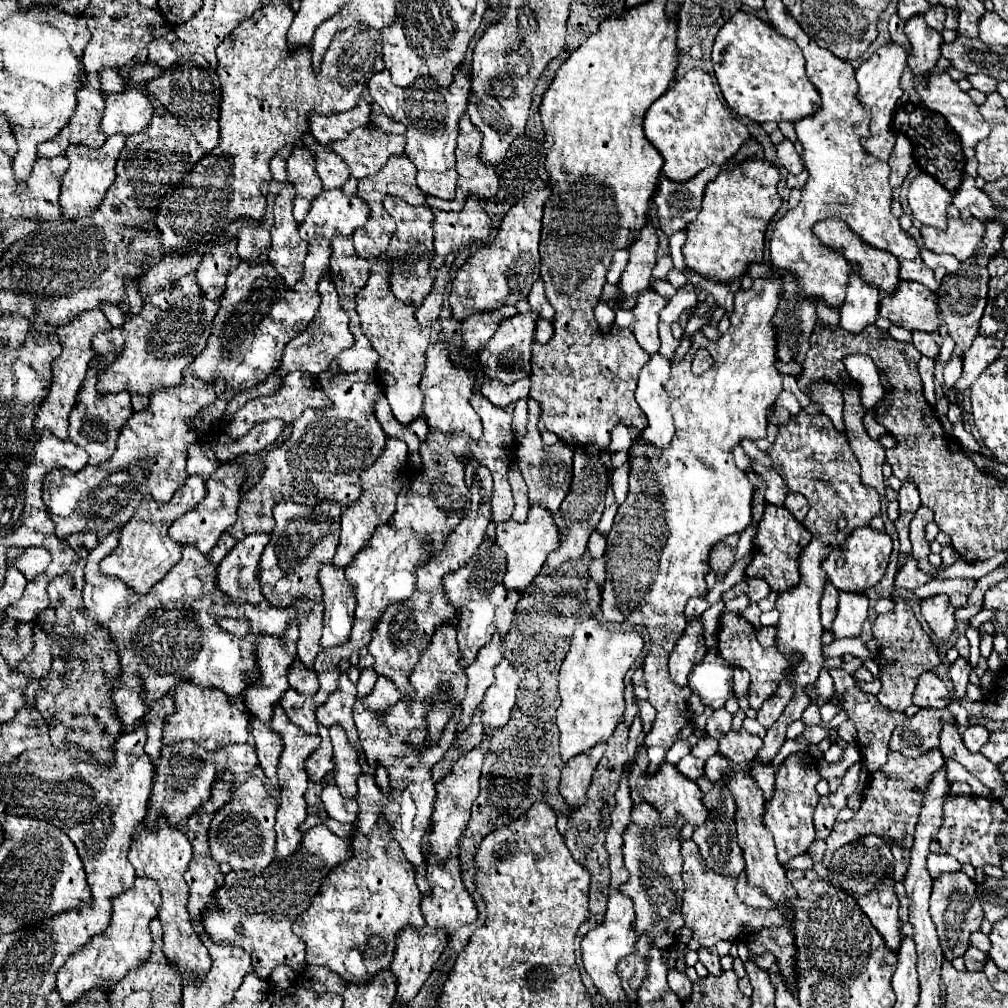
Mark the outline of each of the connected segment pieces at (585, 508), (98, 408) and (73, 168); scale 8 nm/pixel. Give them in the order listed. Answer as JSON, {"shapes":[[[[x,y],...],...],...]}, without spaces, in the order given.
{"shapes":[[[[583,448],[575,450],[573,456],[573,484],[569,494],[565,496],[561,508],[553,514],[553,520],[559,528],[559,548],[553,550],[547,558],[547,566],[551,570],[557,570],[563,562],[567,560],[579,560],[583,556],[583,552],[587,550],[587,542],[591,532],[597,528],[597,522],[605,510],[605,500],[601,500],[605,496],[609,484],[609,476],[607,476],[607,468],[603,466],[601,460],[591,460],[583,454]]],[[[107,356],[103,362],[89,366],[85,384],[81,388],[81,394],[77,398],[77,406],[73,408],[71,416],[69,416],[69,440],[73,444],[77,444],[79,448],[83,448],[89,454],[89,464],[97,466],[103,464],[105,460],[109,460],[109,456],[115,450],[117,444],[117,436],[125,424],[125,420],[129,420],[131,416],[131,402],[129,402],[129,392],[119,392],[119,394],[105,394],[99,398],[99,394],[95,392],[95,376],[97,370],[101,370],[109,360],[113,360],[113,356]]],[[[117,134],[117,136],[109,136],[105,140],[103,148],[99,148],[99,150],[89,150],[85,146],[73,146],[67,150],[69,168],[63,176],[61,196],[59,196],[63,216],[67,216],[71,220],[73,218],[85,218],[87,214],[91,214],[99,208],[101,200],[105,198],[107,190],[111,188],[111,184],[115,180],[115,164],[119,160],[123,146],[125,146],[125,136]]]]}

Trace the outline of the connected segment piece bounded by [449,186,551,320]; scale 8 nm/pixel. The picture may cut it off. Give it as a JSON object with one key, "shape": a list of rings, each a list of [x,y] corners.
{"shape":[[[541,188],[525,192],[513,208],[503,216],[499,234],[489,244],[481,246],[457,272],[453,290],[449,296],[451,316],[455,320],[469,318],[471,314],[491,312],[501,306],[517,306],[521,298],[529,296],[531,286],[540,278],[541,258],[539,253],[543,208],[551,198],[551,190]]]}

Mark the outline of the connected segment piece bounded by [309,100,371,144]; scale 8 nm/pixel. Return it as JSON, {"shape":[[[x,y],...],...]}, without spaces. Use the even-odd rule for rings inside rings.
{"shape":[[[361,100],[349,112],[331,114],[331,116],[311,114],[311,118],[309,118],[309,132],[321,144],[329,144],[331,140],[345,138],[353,128],[359,128],[359,126],[369,124],[369,114],[371,114],[371,106],[369,106],[367,100]]]}

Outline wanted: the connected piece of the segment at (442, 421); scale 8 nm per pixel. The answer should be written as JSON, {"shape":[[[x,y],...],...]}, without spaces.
{"shape":[[[443,342],[431,344],[427,348],[425,356],[427,356],[427,362],[425,362],[425,372],[423,372],[419,388],[425,394],[423,416],[425,416],[425,422],[427,422],[429,430],[441,430],[445,434],[465,432],[473,440],[477,440],[481,436],[481,420],[479,420],[477,412],[471,406],[475,378],[465,370],[453,368],[453,364],[447,358],[447,350],[445,350]]]}

